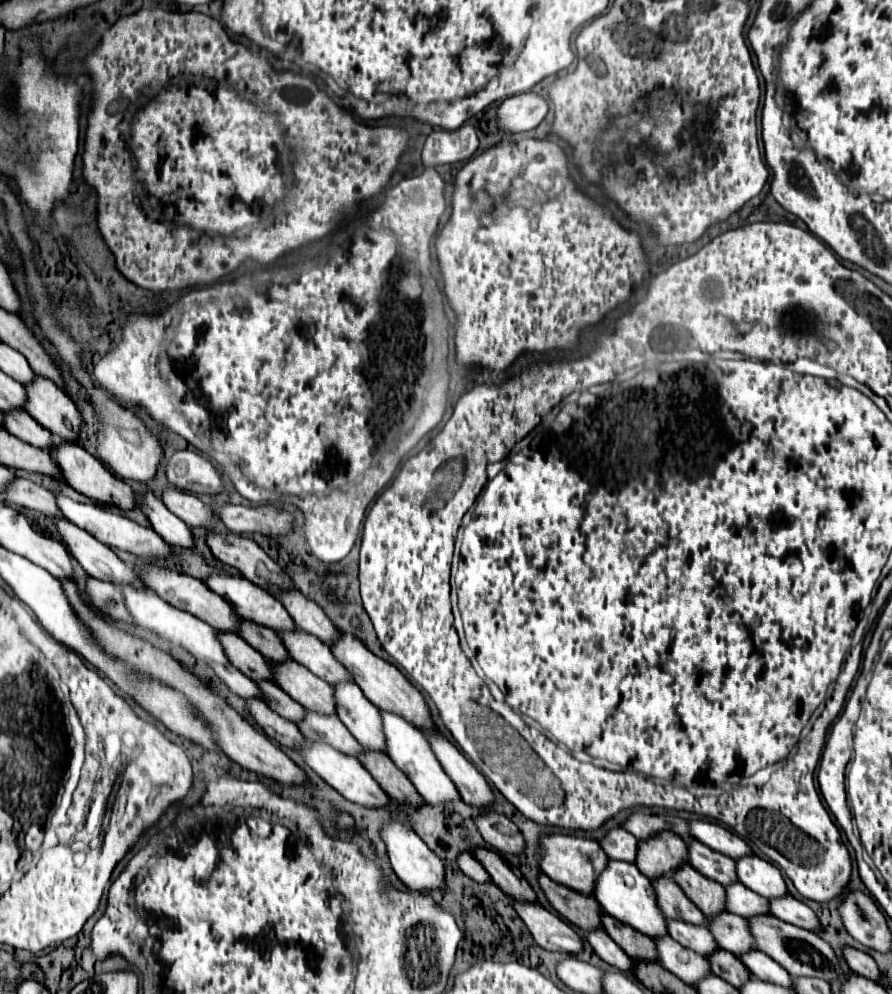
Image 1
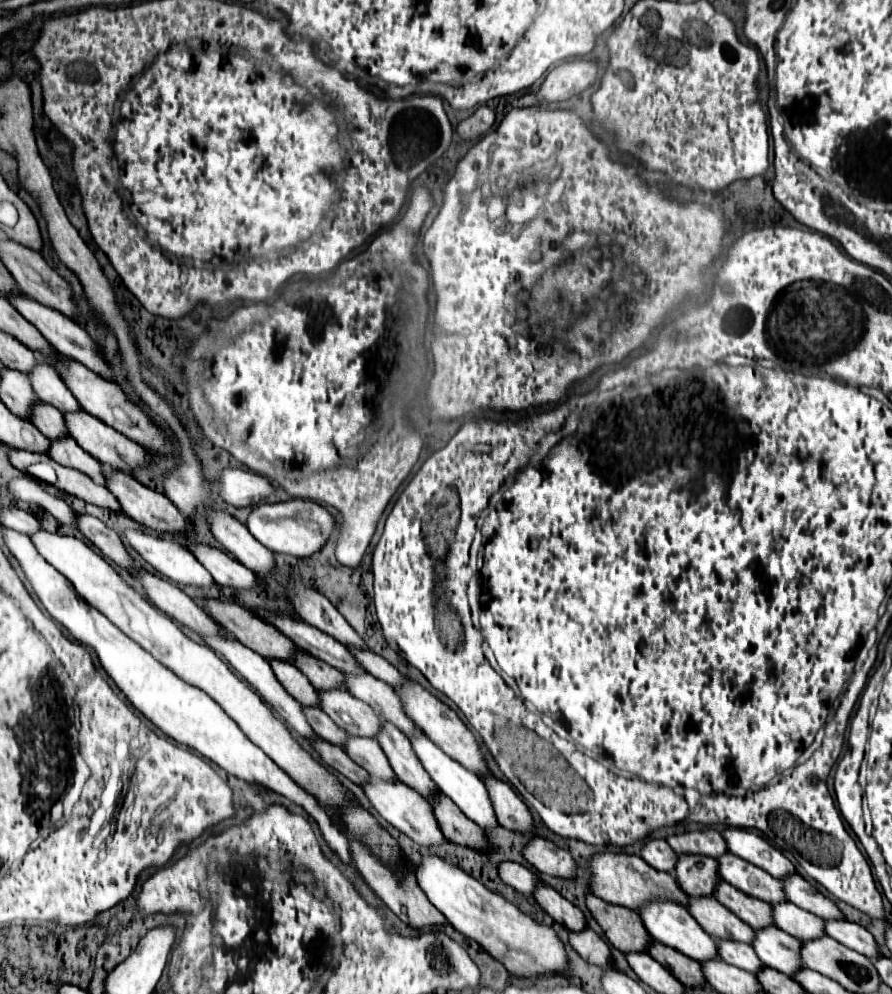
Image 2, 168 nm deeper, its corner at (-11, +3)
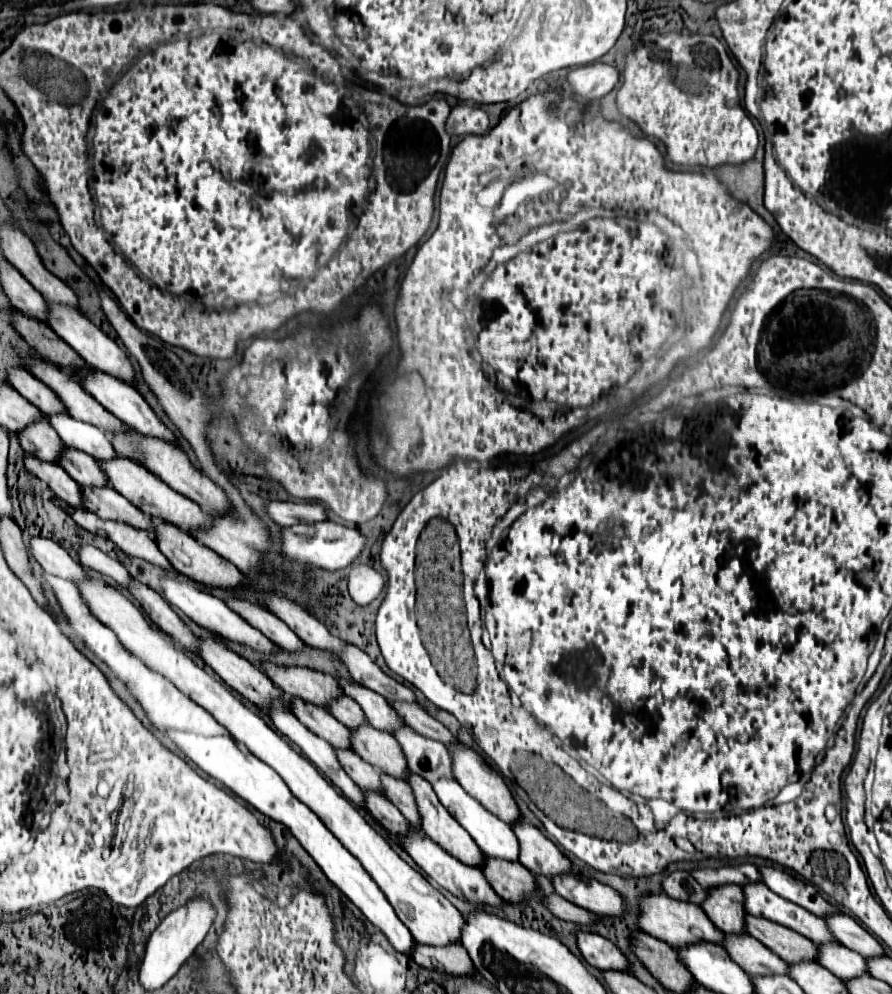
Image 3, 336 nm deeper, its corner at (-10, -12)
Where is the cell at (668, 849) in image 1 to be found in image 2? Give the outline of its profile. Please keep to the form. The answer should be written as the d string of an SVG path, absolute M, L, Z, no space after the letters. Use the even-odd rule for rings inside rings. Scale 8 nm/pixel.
M679 853L675 863L675 881L689 897L711 895L715 889L715 859L703 855Z

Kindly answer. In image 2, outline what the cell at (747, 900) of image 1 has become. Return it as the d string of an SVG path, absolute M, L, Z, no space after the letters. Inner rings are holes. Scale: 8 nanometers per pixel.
M779 901L771 905L775 927L783 929L793 937L819 937L823 933L823 923L817 915L791 905L789 901Z

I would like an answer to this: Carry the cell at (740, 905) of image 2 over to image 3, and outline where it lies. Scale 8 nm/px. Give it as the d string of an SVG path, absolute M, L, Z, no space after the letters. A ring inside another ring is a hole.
M746 916L746 930L750 936L760 940L764 946L768 946L772 952L776 952L782 960L790 964L800 964L804 960L808 962L818 960L818 948L814 942L806 940L798 932L784 928L776 922L770 922L766 918Z

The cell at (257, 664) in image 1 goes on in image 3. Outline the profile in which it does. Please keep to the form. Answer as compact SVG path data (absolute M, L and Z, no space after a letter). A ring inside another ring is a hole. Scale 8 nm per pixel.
M292 698L292 712L310 732L314 732L322 740L326 740L330 746L334 746L338 750L352 748L350 730L344 724L340 724L324 708L318 708L314 704L306 704L298 698Z

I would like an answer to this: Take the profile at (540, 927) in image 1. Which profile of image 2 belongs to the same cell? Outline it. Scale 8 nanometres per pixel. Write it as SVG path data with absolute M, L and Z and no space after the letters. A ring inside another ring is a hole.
M567 929L569 945L587 961L593 965L599 965L603 969L611 967L611 953L609 945L591 929L581 929L581 931L571 931Z

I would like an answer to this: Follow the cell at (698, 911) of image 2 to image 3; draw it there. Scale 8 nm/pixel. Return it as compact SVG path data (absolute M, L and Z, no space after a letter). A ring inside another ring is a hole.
M750 934L742 936L726 936L724 948L730 954L730 958L742 966L750 976L772 976L772 974L788 974L790 964L784 962L778 954L774 954L770 948L762 946L756 938Z

